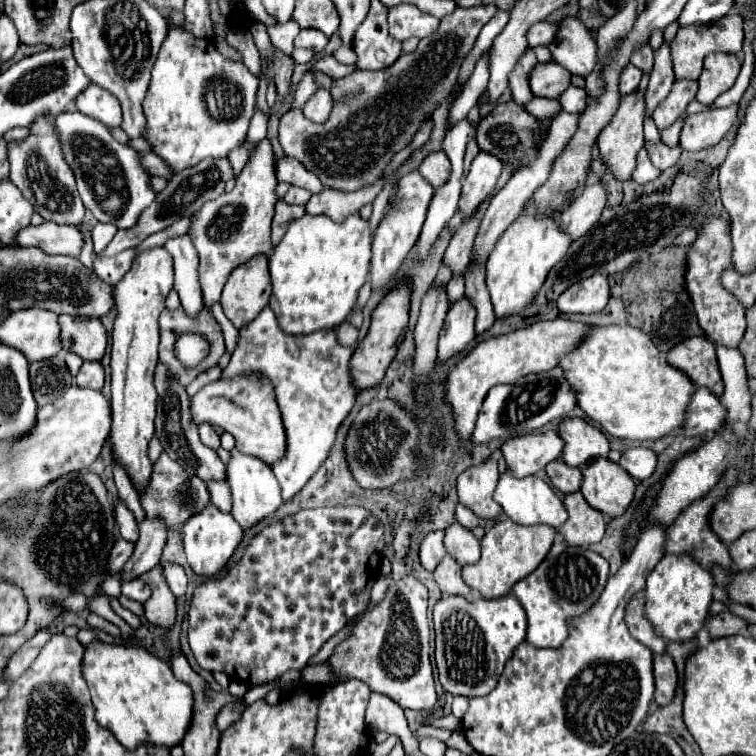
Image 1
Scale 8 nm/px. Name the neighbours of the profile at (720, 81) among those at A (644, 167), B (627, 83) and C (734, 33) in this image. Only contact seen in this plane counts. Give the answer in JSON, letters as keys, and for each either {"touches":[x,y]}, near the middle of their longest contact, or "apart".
{"A":"apart","B":"apart","C":{"touches":[708,55]}}

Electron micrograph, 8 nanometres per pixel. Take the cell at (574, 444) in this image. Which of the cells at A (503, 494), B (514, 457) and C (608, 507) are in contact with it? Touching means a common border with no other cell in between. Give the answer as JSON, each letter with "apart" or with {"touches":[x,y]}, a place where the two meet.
{"A":"apart","B":{"touches":[563,441]},"C":{"touches":[592,461]}}

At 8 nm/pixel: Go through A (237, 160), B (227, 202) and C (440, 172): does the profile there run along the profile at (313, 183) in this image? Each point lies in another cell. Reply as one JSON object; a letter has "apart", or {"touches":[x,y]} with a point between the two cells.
{"A":"apart","B":{"touches":[274,171]},"C":"apart"}

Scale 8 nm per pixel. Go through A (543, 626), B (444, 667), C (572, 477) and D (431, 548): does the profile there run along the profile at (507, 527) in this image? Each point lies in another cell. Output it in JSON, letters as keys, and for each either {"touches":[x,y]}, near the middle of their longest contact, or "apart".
{"A":{"touches":[536,567]},"B":{"touches":[493,598]},"C":"apart","D":"apart"}

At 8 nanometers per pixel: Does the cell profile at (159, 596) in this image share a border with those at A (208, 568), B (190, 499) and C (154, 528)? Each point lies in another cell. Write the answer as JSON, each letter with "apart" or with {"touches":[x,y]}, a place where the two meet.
{"A":"apart","B":"apart","C":{"touches":[147,571]}}

